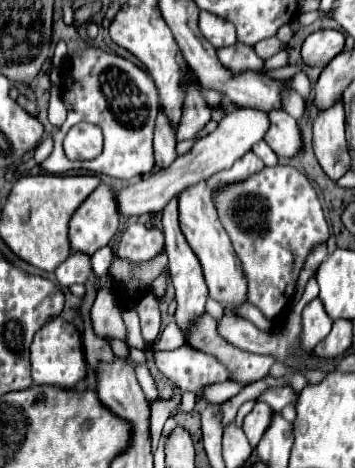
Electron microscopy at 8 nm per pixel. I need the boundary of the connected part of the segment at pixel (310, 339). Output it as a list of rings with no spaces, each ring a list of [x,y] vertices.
[[[319,297],[307,303],[303,309],[303,333],[301,333],[303,349],[311,351],[319,341],[323,341],[323,337],[329,335],[331,325],[333,325],[333,319],[323,309],[323,303]]]

